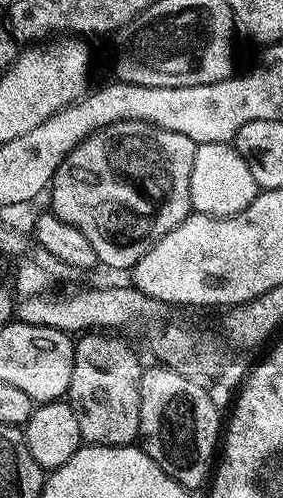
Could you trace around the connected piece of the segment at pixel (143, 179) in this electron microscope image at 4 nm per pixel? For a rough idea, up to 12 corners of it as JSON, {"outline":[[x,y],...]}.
{"outline":[[101,127],[66,154],[52,214],[129,272],[191,214],[195,143]]}

